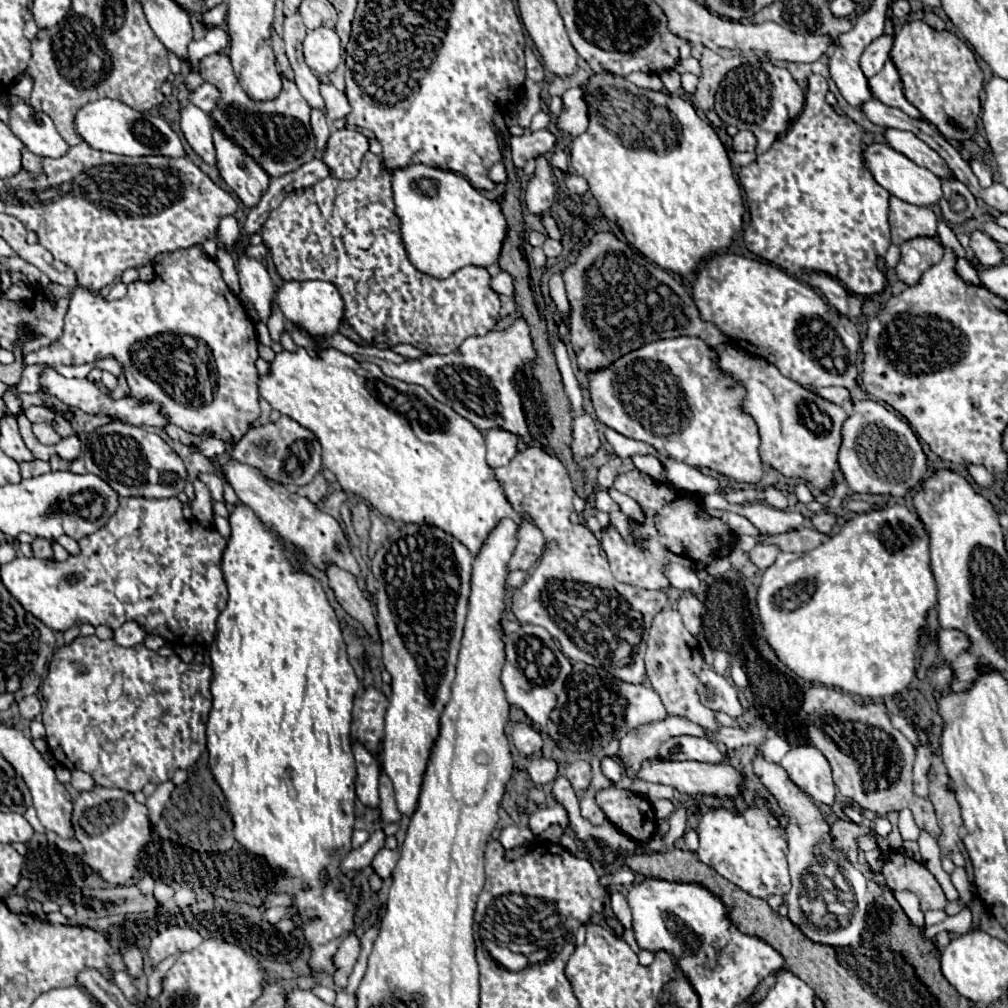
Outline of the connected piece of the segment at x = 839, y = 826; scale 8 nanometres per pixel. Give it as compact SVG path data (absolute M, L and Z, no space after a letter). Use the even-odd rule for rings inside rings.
M838 819L832 823L832 835L836 837L834 847L844 849L850 863L858 861L858 837L860 835L872 835L874 831L868 825L856 825L850 819Z

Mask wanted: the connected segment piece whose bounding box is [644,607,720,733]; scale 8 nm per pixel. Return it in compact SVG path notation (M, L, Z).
M664 607L656 617L654 623L650 627L650 635L646 641L646 671L648 671L648 679L654 687L654 691L660 695L666 711L670 715L680 715L686 717L694 723L698 723L700 727L704 727L706 731L714 733L720 725L716 721L716 711L704 707L698 699L696 693L696 685L698 685L698 675L702 671L702 667L706 665L702 659L702 651L698 647L698 641L694 635L688 633L688 629L682 625L680 613L672 607Z

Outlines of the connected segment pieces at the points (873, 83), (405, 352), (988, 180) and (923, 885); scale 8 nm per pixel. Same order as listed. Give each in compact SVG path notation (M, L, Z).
M888 59L888 63L884 63L882 71L876 73L870 81L870 89L872 89L872 95L876 99L880 99L884 105L890 105L890 107L898 107L902 109L906 115L910 115L912 119L922 119L920 111L916 107L912 107L906 99L904 99L904 93L902 93L902 81L900 81L900 75L894 67L894 63Z
M394 345L392 349L394 349L396 353L400 353L402 357L410 357L410 359L416 359L416 357L426 355L426 351L420 351L418 347L412 347L412 345Z
M974 159L972 163L970 163L970 167L972 167L972 171L974 171L974 175L980 179L980 187L982 189L988 189L994 181L992 181L992 169L984 163L984 161L978 161L978 159Z
M892 851L888 855L888 861L882 871L892 889L916 891L916 895L920 897L922 911L946 909L948 899L940 887L940 883L922 863L906 857L900 851Z

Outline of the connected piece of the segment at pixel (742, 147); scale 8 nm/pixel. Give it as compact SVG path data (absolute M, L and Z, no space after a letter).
M738 131L734 137L732 137L732 149L734 151L754 151L756 147L756 137L750 133L750 131Z

